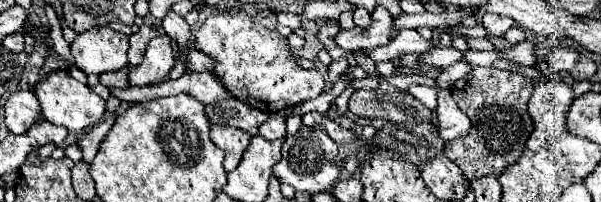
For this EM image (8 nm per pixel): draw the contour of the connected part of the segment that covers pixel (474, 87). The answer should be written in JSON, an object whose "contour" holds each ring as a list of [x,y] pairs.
{"contour":[[[472,67],[450,87],[452,99],[470,117],[472,129],[462,139],[446,141],[444,153],[460,167],[468,181],[484,175],[500,175],[508,165],[518,161],[524,151],[524,143],[534,129],[526,109],[532,87],[534,81],[530,77],[496,67]]]}

